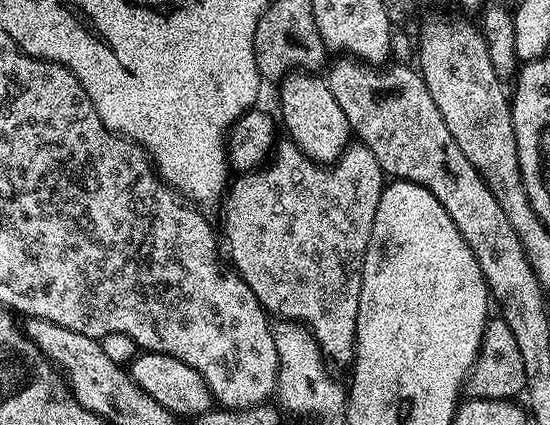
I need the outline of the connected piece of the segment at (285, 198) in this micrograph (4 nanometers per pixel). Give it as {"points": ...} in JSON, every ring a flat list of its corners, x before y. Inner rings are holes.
{"points":[[282,140,282,144,280,141,272,149,268,163,238,175,228,185,220,205,219,232,223,237,223,248,229,251,229,260,234,264,230,265,255,294,266,313,278,312,281,315,278,317,286,321,304,324,317,339,321,355,330,365,349,366,353,363,357,346,357,315,365,251,373,233,379,198,387,188,387,177,379,162,375,162,375,154,360,142,350,143,337,161,326,166,307,158,292,140]]}

